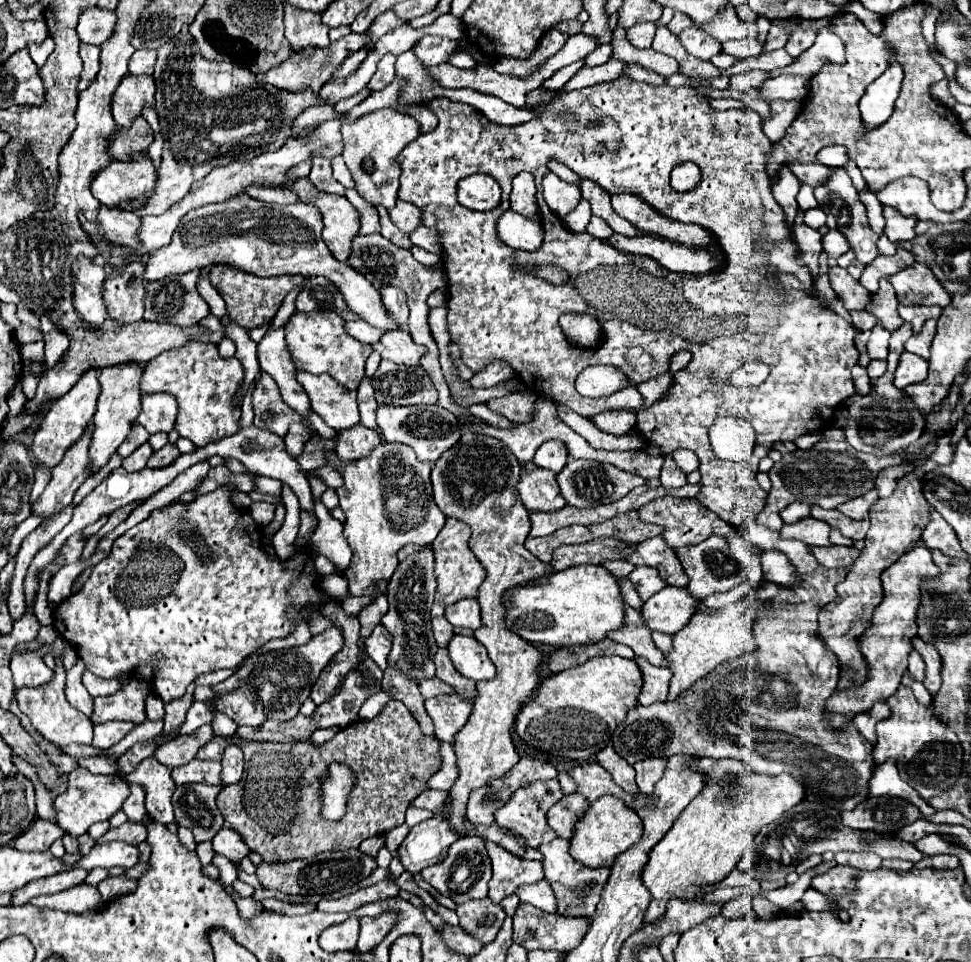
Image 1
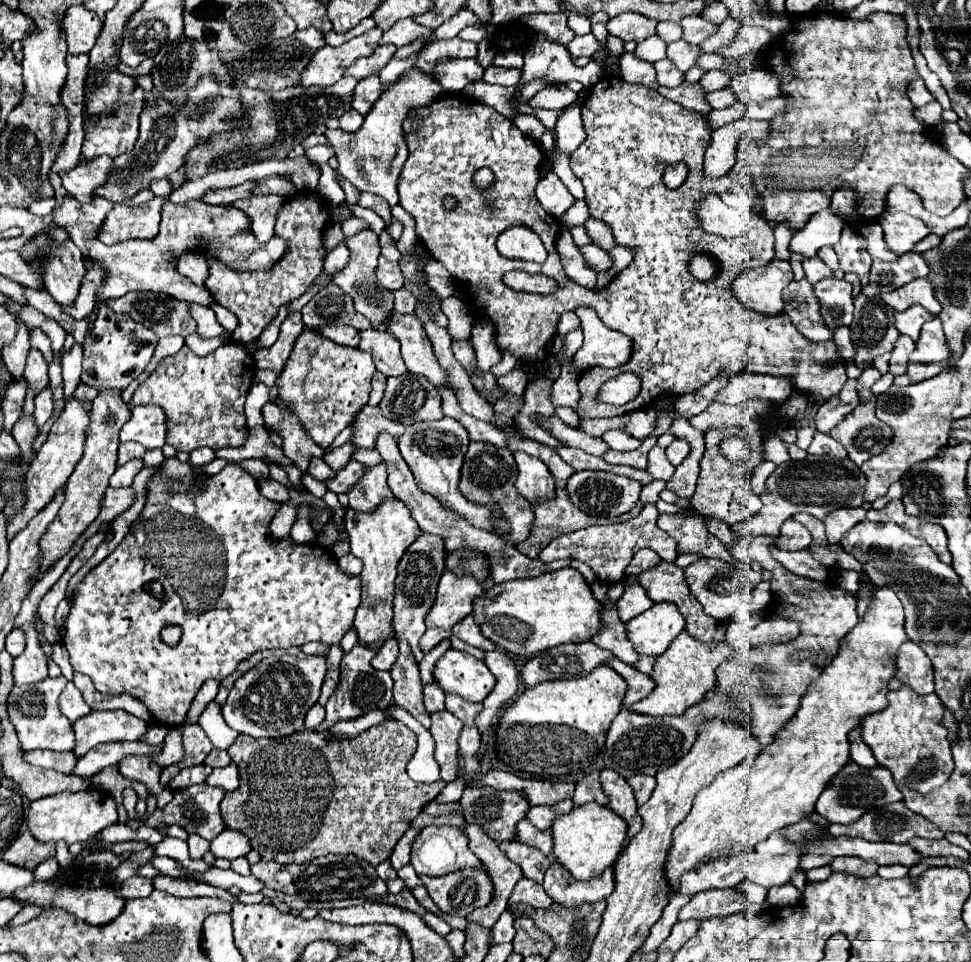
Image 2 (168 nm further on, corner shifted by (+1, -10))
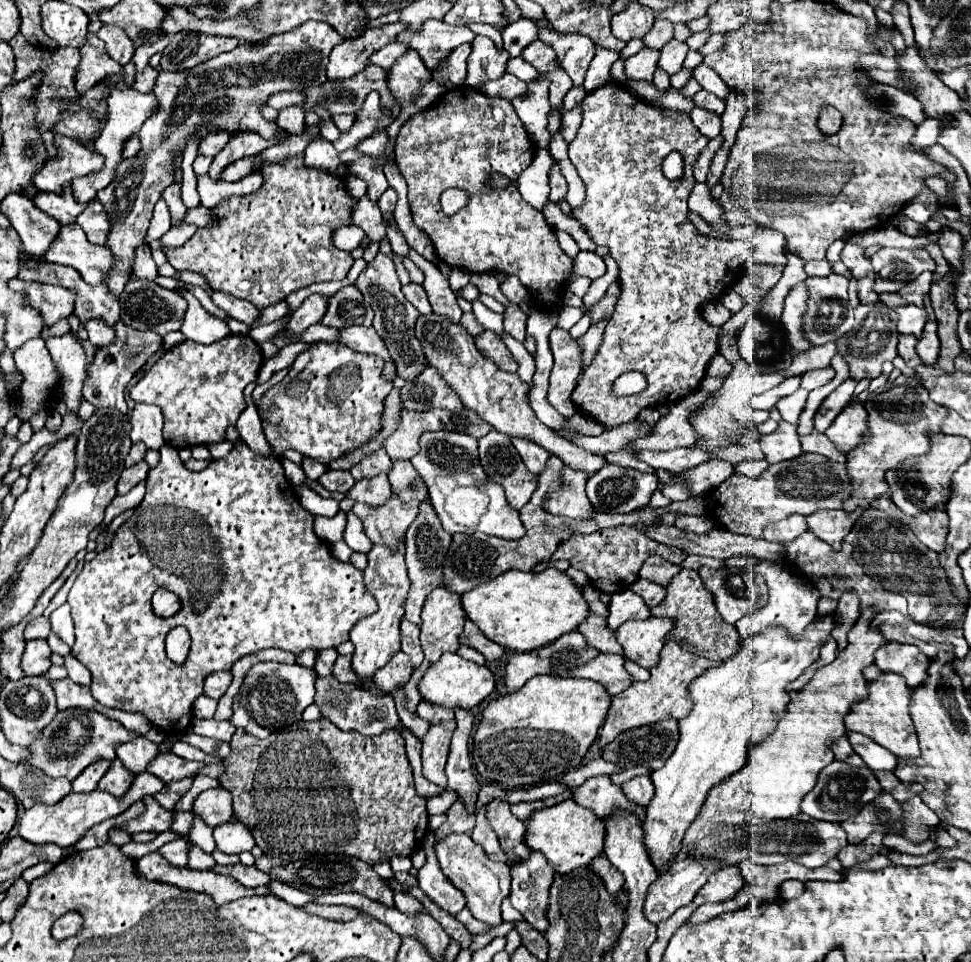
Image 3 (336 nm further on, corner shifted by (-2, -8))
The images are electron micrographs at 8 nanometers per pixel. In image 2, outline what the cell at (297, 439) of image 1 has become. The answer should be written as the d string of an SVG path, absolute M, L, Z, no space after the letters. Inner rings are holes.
M313 459L313 463L309 463L307 473L313 475L315 479L319 479L319 481L329 481L329 479L335 477L335 471L323 459Z

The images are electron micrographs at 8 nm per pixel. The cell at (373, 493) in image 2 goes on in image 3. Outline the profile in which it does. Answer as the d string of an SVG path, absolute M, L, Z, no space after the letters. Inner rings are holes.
M396 493L390 495L390 499L380 505L380 509L372 509L370 505L354 505L354 513L360 517L364 531L372 543L382 545L396 545L400 537L404 537L406 529L418 515L418 501L400 501Z

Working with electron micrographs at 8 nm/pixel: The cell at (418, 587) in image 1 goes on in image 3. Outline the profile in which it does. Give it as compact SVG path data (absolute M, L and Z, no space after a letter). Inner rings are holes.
M430 501L420 503L420 513L412 521L412 525L408 527L408 533L406 533L406 567L408 567L408 577L410 577L412 585L408 591L404 617L416 625L420 625L420 613L422 613L422 605L424 605L428 593L432 593L432 589L440 587L440 583L442 583L442 575L444 575L442 567L444 567L444 555L446 555L448 547L450 547L450 535L440 525L440 519L438 519L436 511L432 509Z

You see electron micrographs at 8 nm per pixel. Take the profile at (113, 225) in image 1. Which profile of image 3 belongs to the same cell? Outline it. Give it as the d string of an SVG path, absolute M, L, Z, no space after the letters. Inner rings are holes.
M64 185L62 195L58 195L58 193L38 193L34 197L34 203L36 203L38 209L42 209L44 213L48 213L56 221L60 221L60 225L72 225L76 221L76 217L88 207L88 203L76 201L70 185Z

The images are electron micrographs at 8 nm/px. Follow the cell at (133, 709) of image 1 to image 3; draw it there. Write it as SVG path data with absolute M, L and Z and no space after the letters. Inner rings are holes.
M86 709L58 711L54 721L44 729L42 737L30 745L30 765L42 769L50 777L66 777L72 781L92 761L116 759L116 745L128 743L134 737L140 737L140 733L126 729L120 721L108 719L102 713Z

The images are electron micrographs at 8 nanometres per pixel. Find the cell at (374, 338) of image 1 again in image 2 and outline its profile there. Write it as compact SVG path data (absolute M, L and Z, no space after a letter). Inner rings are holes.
M327 325L327 327L317 327L317 333L323 335L325 339L331 339L337 345L349 345L357 347L357 335L359 331L353 327L341 327L341 325Z

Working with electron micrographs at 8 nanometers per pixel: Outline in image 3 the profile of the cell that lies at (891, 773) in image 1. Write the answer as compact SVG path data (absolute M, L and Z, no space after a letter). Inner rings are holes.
M844 761L830 763L824 771L820 771L816 787L804 797L802 811L810 817L822 819L822 821L834 821L840 823L852 815L856 815L862 805L874 801L880 793L884 793L880 781L876 781L876 775L868 767L854 767Z

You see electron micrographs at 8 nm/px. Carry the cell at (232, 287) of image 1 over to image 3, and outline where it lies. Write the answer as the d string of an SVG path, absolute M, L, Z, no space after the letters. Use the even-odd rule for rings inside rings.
M302 155L286 159L284 163L266 163L262 167L264 185L246 197L230 197L216 205L212 211L218 217L218 223L206 229L198 229L196 235L186 241L182 247L164 247L164 253L170 265L178 271L188 269L206 277L208 285L216 291L234 295L238 299L252 301L258 309L276 305L284 301L286 295L308 287L318 281L342 281L348 275L354 259L348 251L340 251L332 245L332 233L350 223L350 213L354 197L346 191L344 179L306 169L302 165Z

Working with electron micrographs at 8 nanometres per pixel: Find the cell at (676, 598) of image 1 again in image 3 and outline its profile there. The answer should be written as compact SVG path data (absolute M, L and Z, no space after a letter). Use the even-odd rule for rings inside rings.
M648 617L642 621L628 621L618 627L618 643L624 647L624 657L638 665L652 669L660 659L660 649L672 633L668 617Z

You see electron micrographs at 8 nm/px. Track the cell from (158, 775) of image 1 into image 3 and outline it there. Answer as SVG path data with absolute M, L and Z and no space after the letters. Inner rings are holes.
M138 737L134 741L128 741L126 745L116 747L116 757L122 761L124 769L138 775L148 769L148 765L156 759L158 745L150 743L146 737Z

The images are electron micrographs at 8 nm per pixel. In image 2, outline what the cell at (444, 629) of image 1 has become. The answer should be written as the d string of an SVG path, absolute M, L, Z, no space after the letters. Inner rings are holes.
M447 639L445 643L437 645L429 655L425 655L425 657L421 659L419 669L421 669L421 683L423 683L423 685L427 685L427 683L433 681L433 667L435 667L435 661L437 661L449 647L451 647L451 645L449 645L449 639Z

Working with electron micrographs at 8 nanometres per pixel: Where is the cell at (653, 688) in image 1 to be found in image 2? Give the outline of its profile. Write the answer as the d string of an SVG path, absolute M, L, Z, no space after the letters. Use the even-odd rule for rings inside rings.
M609 659L609 663L605 663L607 667L611 667L613 671L617 671L623 679L625 679L625 683L627 683L627 691L625 691L625 707L629 707L631 703L635 703L635 701L641 701L643 697L647 697L651 691L653 691L653 681L647 677L647 675L643 675L643 673L639 673L637 669L633 669L631 665L625 665L625 663L621 663L619 659Z

